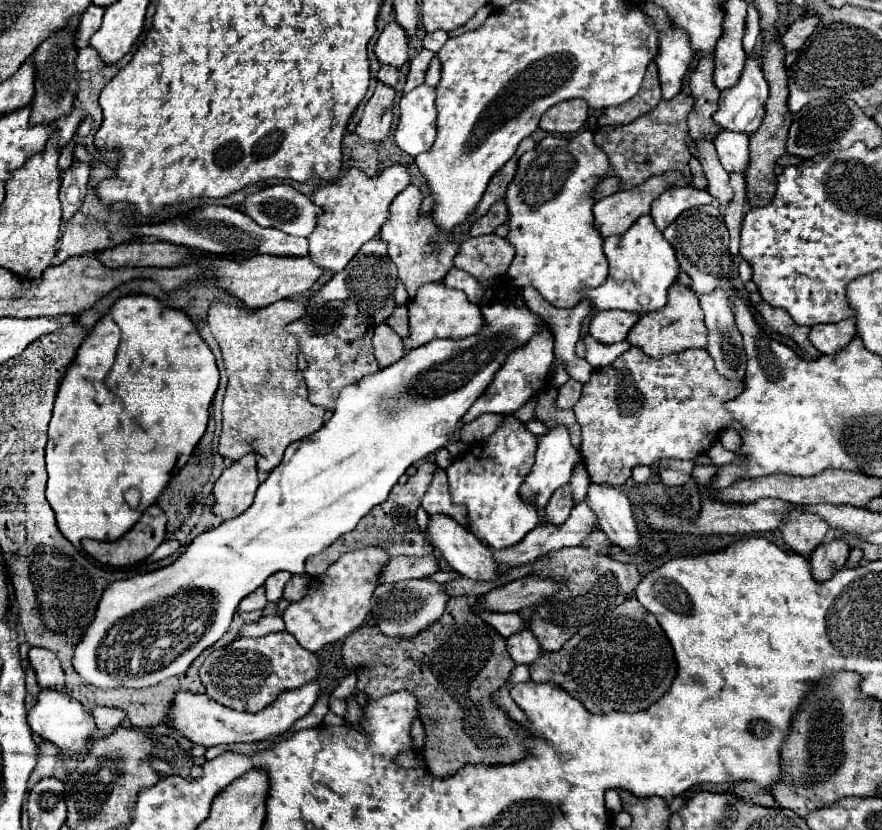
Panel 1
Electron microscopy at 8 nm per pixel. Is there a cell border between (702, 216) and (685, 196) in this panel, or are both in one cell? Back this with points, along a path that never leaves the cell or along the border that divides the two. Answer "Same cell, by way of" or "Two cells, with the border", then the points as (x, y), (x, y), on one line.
Two cells, with the border (663, 232), (680, 213), (688, 209), (711, 204)

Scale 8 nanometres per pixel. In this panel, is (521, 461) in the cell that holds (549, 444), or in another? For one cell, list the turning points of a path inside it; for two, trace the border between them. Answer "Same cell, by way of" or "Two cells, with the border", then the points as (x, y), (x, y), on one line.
Two cells, with the border (537, 444), (534, 466), (526, 482), (522, 485), (520, 493), (524, 499), (534, 500), (534, 503), (541, 512)

